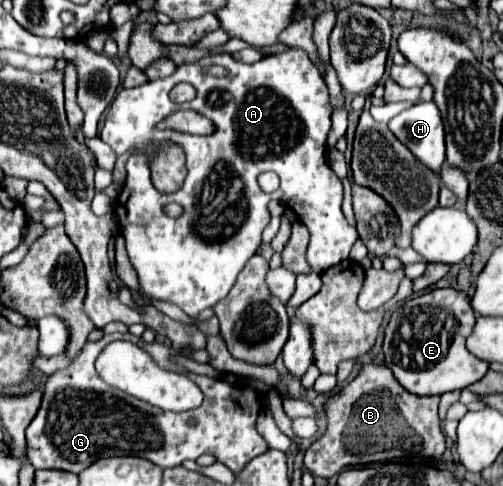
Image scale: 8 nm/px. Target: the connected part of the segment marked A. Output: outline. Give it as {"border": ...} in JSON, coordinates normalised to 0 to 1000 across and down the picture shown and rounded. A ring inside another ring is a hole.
{"border":[[[561,105],[549,113],[529,113],[525,121],[501,134],[465,126],[457,113],[406,117],[390,130],[358,134],[330,163],[294,167],[266,183],[243,183],[211,233],[207,261],[199,274],[203,290],[211,290],[235,319],[243,319],[254,307],[274,302],[278,290],[334,286],[366,302],[370,344],[374,344],[374,364],[362,389],[350,397],[326,401],[310,393],[298,372],[298,344],[294,344],[298,315],[290,307],[278,307],[270,319],[258,319],[250,331],[254,364],[239,397],[239,405],[254,405],[247,418],[250,438],[235,438],[231,447],[239,459],[239,475],[250,492],[254,529],[274,562],[278,603],[306,607],[302,615],[314,615],[314,619],[346,623],[362,640],[370,640],[370,648],[382,648],[382,652],[414,632],[425,632],[461,595],[473,562],[485,553],[493,533],[517,508],[521,475],[537,451],[537,438],[533,438],[537,409],[557,409],[565,422],[577,422],[592,455],[600,455],[612,467],[616,475],[612,541],[620,545],[624,558],[640,562],[688,537],[704,496],[712,492],[712,479],[684,451],[684,438],[676,430],[680,377],[668,364],[668,356],[656,348],[652,327],[648,327],[648,307],[652,307],[648,286],[656,270],[656,237],[660,237],[660,220],[652,208],[652,179],[608,105]],[[425,130],[437,130],[441,138],[449,138],[457,146],[457,158],[449,163],[402,158],[402,138],[414,138]],[[362,167],[382,171],[390,179],[390,200],[378,212],[350,216],[338,208],[334,191],[350,171],[362,171]],[[358,224],[386,224],[417,241],[429,257],[425,274],[398,282],[398,278],[366,278],[350,270],[310,265],[310,253],[318,245]],[[461,352],[469,356],[473,385],[461,385]],[[525,352],[557,356],[557,389],[549,397],[525,397],[517,385],[509,385],[509,364]],[[334,418],[354,418],[366,430],[362,442],[358,447],[330,442],[326,422]]]}

